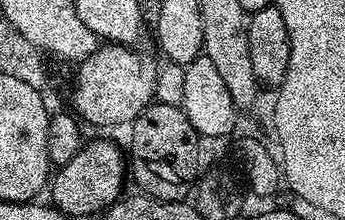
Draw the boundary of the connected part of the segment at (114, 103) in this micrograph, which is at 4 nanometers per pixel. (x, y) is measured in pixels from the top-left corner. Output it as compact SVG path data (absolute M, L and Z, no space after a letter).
M105 43L98 48L97 52L85 58L76 66L77 78L73 81L73 105L76 116L82 122L90 121L93 125L125 125L137 120L137 116L149 105L154 104L158 96L157 74L158 63L153 62L149 53L140 53L140 48L127 45L114 45Z

